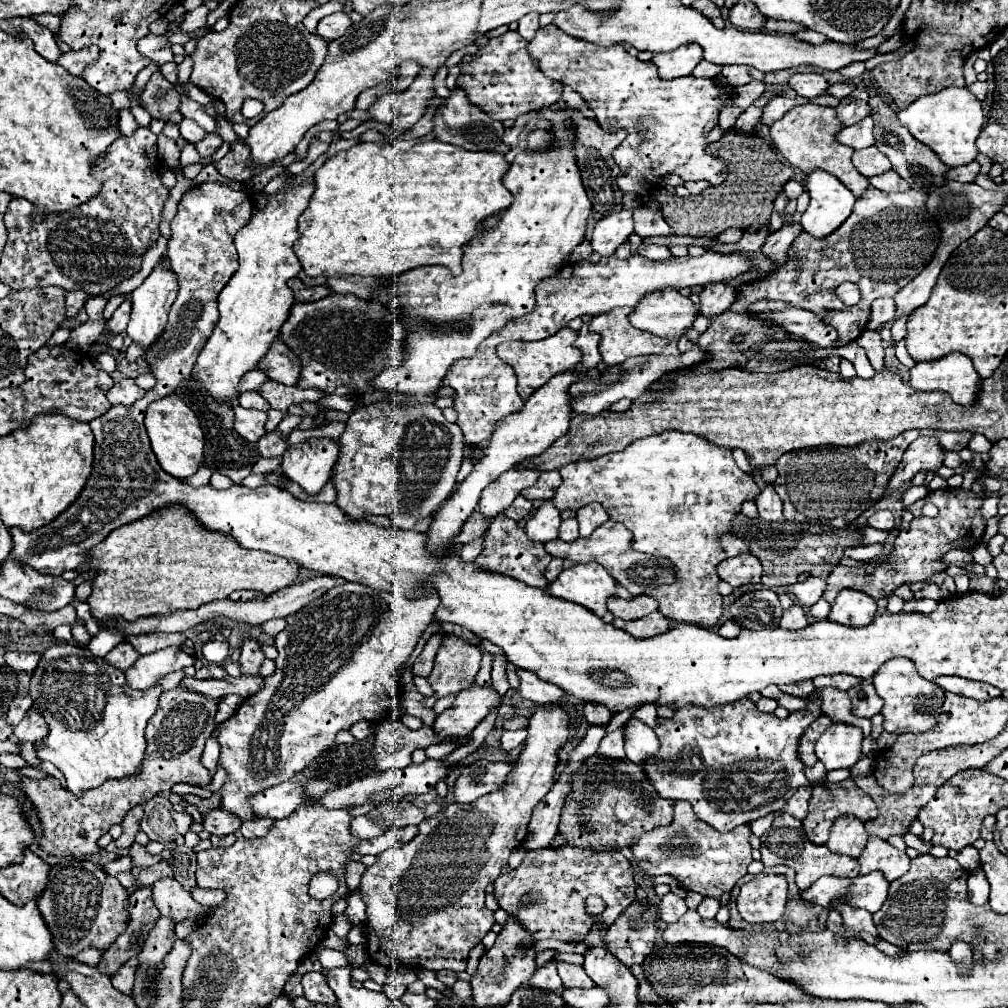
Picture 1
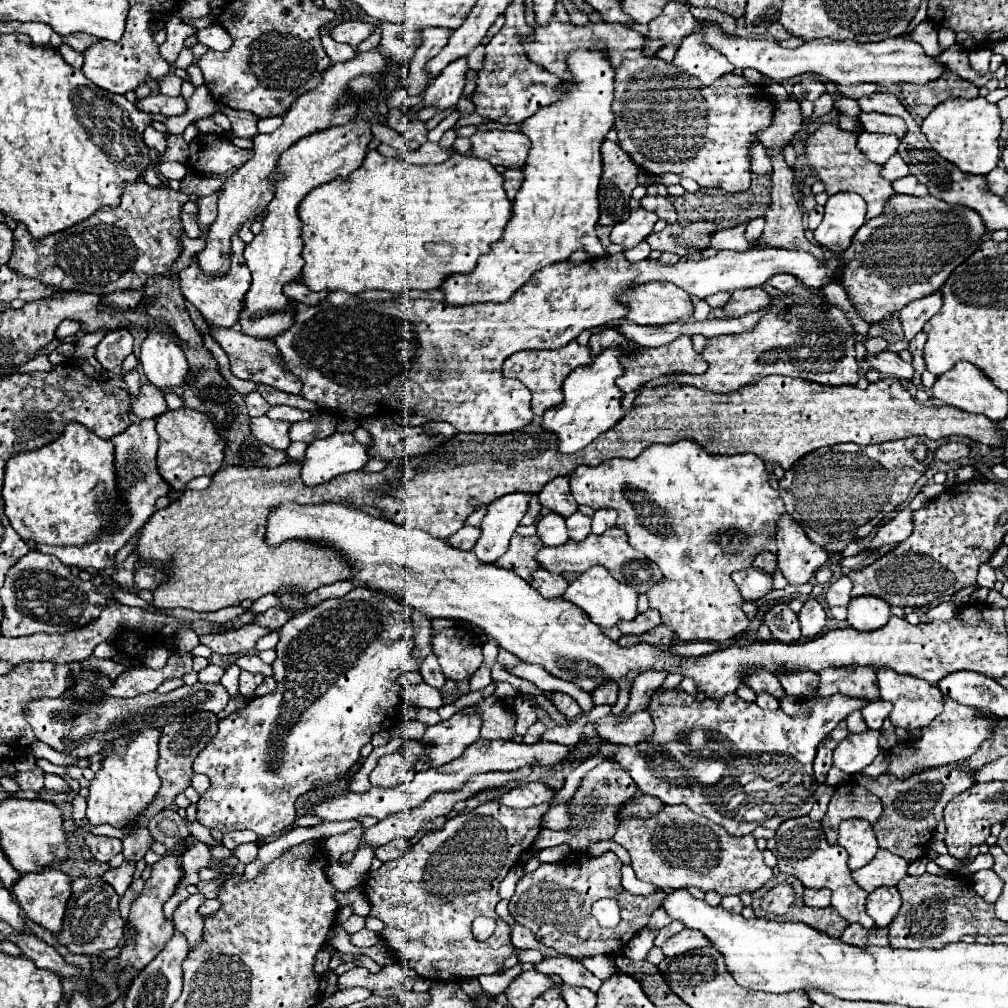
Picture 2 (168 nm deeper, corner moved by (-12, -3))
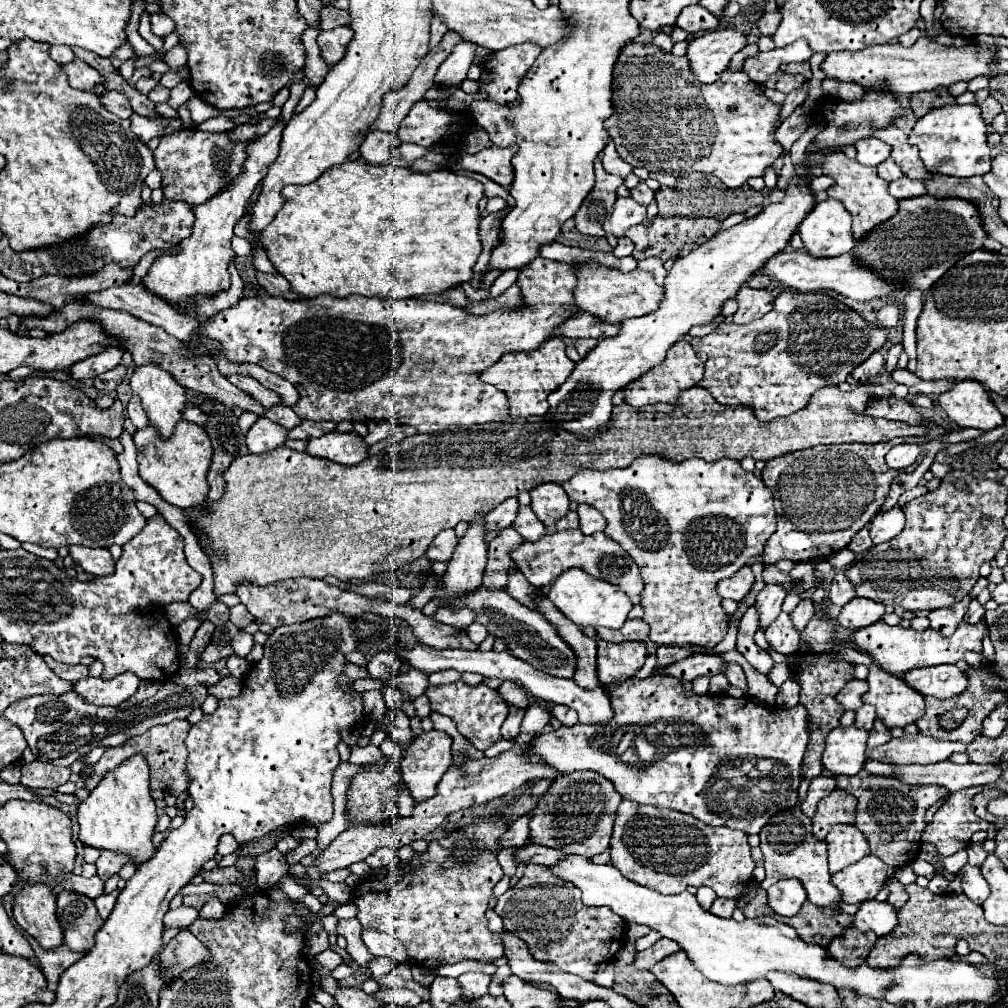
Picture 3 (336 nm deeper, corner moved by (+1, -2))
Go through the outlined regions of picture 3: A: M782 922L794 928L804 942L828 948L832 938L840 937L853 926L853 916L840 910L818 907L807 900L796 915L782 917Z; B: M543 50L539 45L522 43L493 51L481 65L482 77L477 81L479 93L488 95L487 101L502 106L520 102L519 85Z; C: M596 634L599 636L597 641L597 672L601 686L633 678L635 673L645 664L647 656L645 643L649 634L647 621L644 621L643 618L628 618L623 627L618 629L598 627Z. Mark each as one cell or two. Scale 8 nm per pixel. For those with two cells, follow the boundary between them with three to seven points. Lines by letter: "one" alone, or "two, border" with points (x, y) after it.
A: one
B: one
C: two, border (599, 639), (602, 638), (610, 642), (626, 640), (644, 641)

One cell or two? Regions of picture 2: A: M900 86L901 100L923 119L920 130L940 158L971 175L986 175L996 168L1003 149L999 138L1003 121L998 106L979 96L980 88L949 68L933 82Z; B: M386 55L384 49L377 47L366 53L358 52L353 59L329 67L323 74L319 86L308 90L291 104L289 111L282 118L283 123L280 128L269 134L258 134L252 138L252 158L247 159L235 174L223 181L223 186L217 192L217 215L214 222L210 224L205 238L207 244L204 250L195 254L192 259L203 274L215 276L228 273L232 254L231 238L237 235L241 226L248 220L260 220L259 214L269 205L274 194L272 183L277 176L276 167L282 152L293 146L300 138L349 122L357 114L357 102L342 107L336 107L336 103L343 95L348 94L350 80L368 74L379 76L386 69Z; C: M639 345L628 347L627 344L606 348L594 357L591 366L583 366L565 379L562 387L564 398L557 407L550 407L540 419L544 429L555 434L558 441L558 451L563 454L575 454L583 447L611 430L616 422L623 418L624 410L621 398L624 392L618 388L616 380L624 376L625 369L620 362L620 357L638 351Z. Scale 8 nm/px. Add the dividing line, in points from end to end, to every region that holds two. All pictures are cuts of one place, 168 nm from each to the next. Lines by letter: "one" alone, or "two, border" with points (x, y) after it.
A: two, border (979, 96), (971, 99), (963, 97), (949, 98), (939, 103), (923, 119)
B: one
C: one

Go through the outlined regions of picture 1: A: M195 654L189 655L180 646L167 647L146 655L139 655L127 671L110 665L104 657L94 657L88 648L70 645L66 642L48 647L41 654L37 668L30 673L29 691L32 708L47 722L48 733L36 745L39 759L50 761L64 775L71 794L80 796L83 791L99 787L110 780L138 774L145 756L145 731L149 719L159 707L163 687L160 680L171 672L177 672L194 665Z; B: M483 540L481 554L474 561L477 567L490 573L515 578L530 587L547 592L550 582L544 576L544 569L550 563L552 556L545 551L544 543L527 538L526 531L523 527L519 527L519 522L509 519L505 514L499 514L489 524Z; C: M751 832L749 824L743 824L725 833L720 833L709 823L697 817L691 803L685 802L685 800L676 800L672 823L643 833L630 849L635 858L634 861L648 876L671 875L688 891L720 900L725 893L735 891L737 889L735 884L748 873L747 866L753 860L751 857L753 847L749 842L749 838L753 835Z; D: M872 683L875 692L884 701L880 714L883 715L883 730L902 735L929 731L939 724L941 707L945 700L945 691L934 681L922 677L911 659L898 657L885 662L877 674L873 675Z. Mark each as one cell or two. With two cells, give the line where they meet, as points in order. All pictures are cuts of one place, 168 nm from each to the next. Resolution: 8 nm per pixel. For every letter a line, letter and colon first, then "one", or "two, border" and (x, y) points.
A: two, border (124, 672), (127, 684), (135, 689), (146, 689), (151, 684), (159, 682)
B: one
C: one
D: one

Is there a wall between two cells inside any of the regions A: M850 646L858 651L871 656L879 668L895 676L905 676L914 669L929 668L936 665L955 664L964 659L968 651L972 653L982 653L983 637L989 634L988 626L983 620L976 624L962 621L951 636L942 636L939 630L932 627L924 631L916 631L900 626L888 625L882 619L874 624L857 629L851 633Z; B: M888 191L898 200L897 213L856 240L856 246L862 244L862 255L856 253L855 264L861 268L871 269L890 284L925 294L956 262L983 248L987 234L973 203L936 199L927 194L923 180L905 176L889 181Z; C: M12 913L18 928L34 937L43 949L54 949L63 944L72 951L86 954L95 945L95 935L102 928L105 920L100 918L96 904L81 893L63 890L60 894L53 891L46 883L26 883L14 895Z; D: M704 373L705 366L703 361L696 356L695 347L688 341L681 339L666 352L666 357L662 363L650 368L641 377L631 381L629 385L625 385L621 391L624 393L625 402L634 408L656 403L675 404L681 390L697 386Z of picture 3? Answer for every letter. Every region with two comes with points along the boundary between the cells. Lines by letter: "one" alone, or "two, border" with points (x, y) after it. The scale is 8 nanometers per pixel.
A: one
B: two, border (926, 194), (909, 196), (898, 200)
C: two, border (57, 894), (55, 914), (61, 926), (63, 943)
D: one

